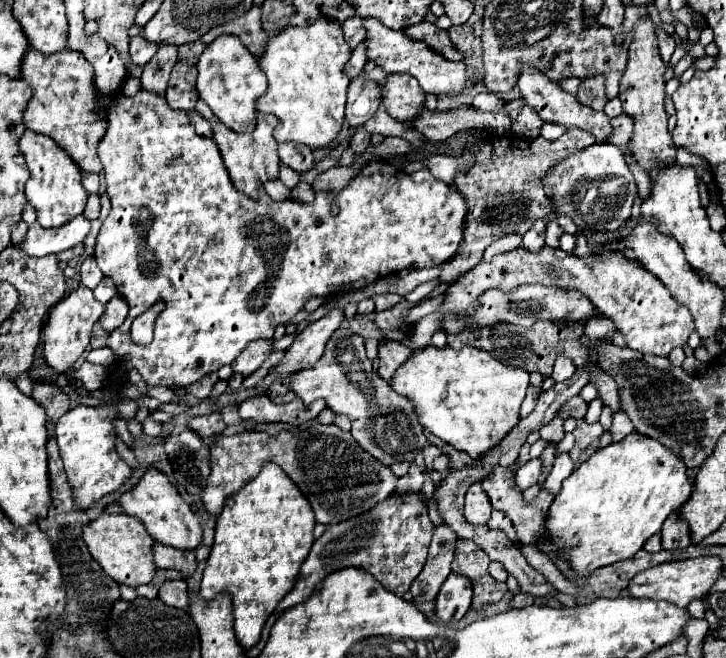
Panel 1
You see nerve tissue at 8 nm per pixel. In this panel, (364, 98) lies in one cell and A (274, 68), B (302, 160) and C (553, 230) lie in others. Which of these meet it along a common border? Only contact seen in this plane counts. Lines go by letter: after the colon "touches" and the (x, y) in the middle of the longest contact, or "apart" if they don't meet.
A: touches (346, 100)
B: apart
C: apart

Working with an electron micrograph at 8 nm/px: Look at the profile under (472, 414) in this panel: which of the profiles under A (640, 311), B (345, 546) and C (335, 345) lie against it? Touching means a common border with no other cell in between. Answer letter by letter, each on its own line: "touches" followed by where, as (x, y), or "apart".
A: touches (421, 347)
B: apart
C: touches (410, 401)

